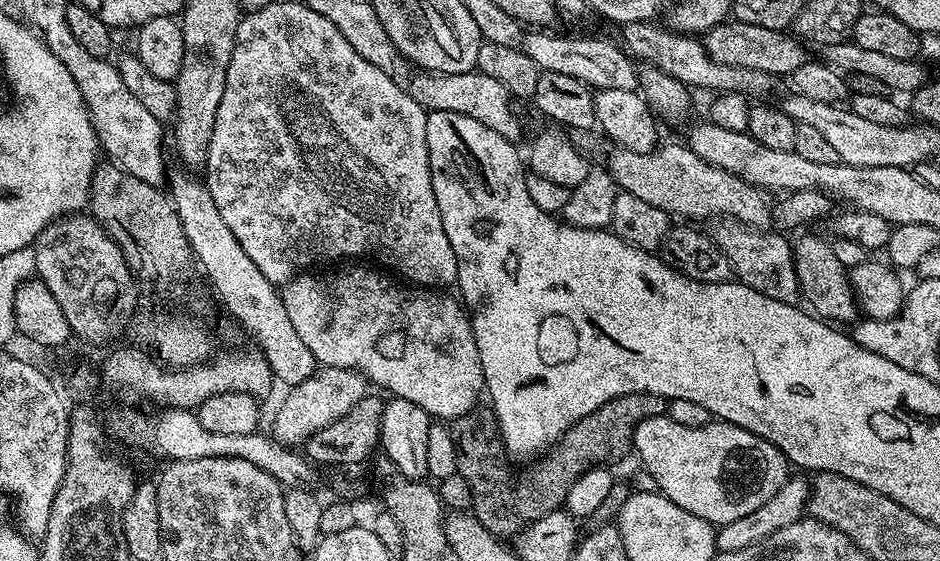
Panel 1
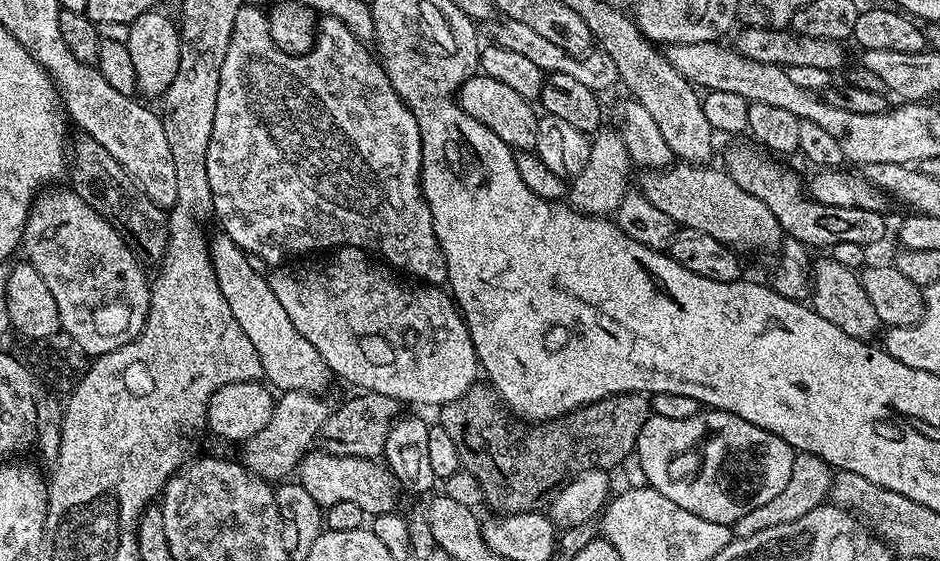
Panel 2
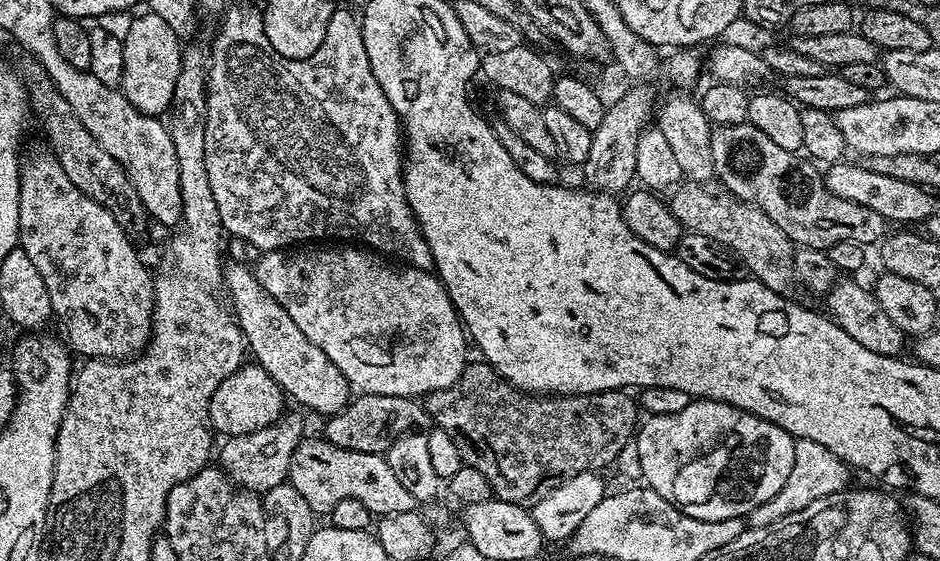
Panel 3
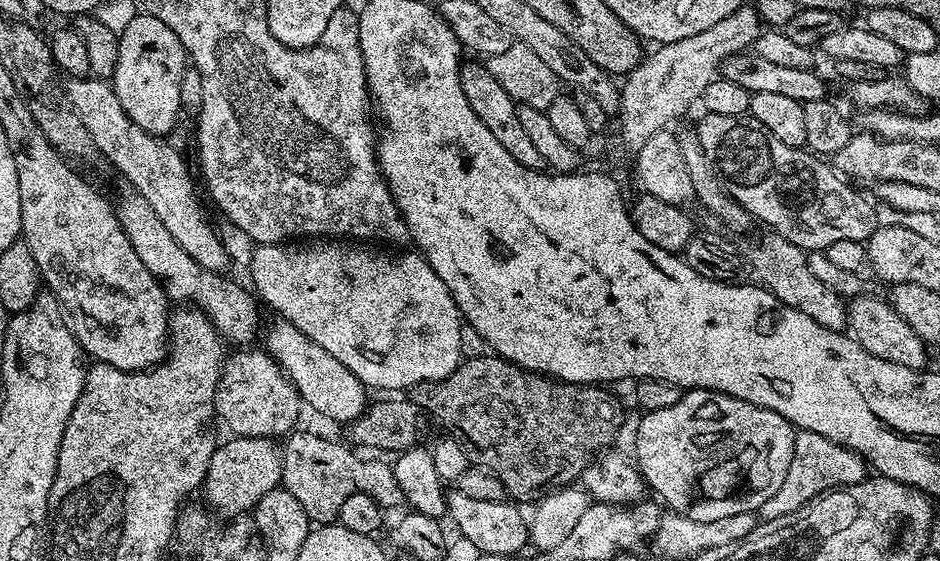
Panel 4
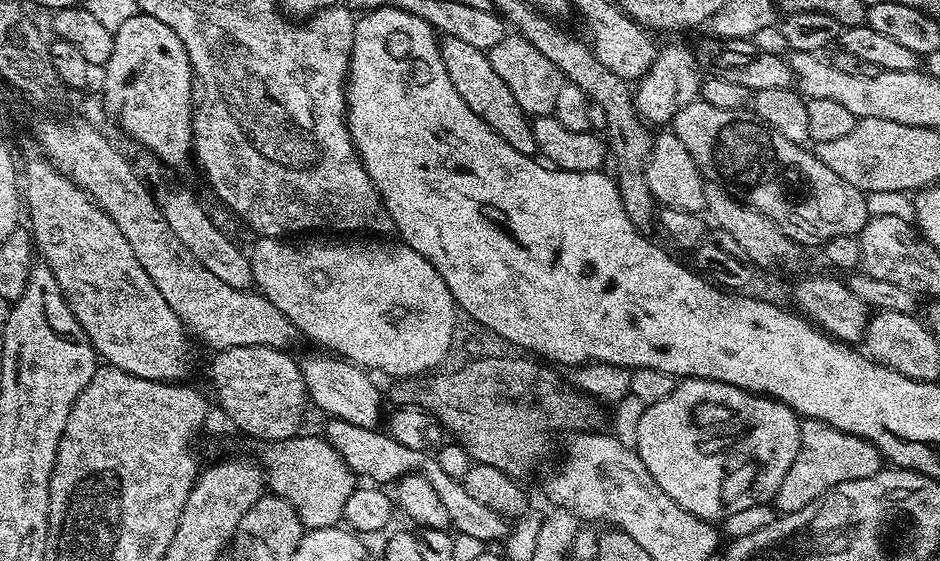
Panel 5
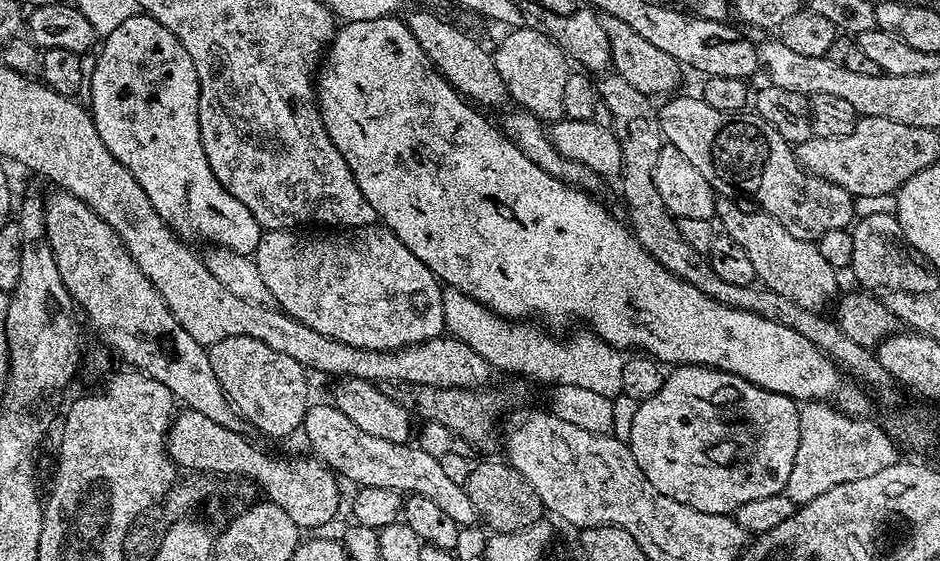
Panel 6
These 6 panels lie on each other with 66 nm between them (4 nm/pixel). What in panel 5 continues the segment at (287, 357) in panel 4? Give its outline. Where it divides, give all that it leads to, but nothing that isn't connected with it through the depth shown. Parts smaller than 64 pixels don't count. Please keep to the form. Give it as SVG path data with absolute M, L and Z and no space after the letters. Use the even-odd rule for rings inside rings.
M330 354L320 355L324 356L308 356L299 361L308 400L316 403L325 412L325 417L363 428L376 428L380 420L380 392L372 381L375 379L349 360L335 358Z

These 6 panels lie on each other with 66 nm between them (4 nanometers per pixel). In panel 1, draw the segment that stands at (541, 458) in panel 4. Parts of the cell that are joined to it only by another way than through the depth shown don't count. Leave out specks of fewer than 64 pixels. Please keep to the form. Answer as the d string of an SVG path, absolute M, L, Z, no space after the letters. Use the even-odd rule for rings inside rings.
M635 392L598 406L598 410L586 414L586 418L566 430L563 438L543 453L542 459L535 465L537 468L521 480L512 476L511 470L504 465L506 453L495 419L487 411L480 411L468 412L451 425L458 450L456 470L470 482L471 514L490 534L499 538L515 538L533 520L563 509L568 491L585 471L597 466L612 466L615 460L622 459L627 452L631 453L637 426L646 422L646 418L665 415L666 401L663 396Z

